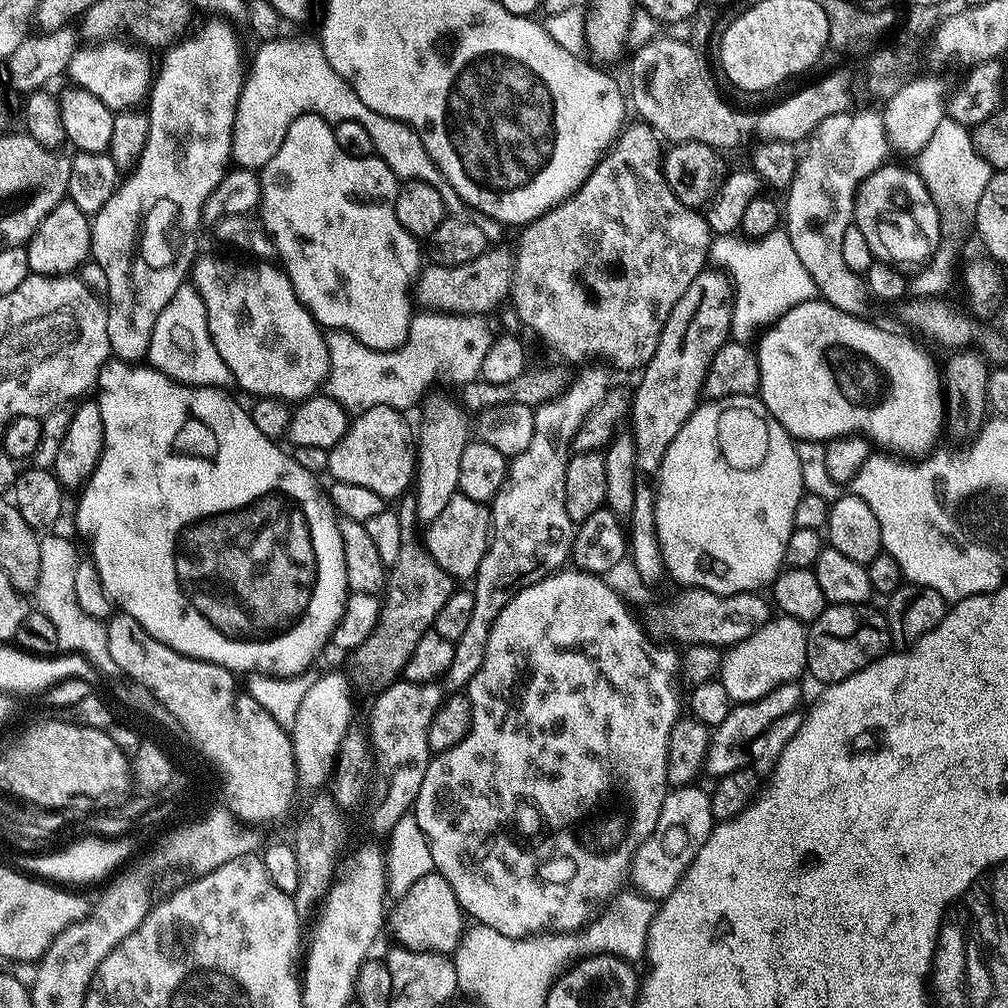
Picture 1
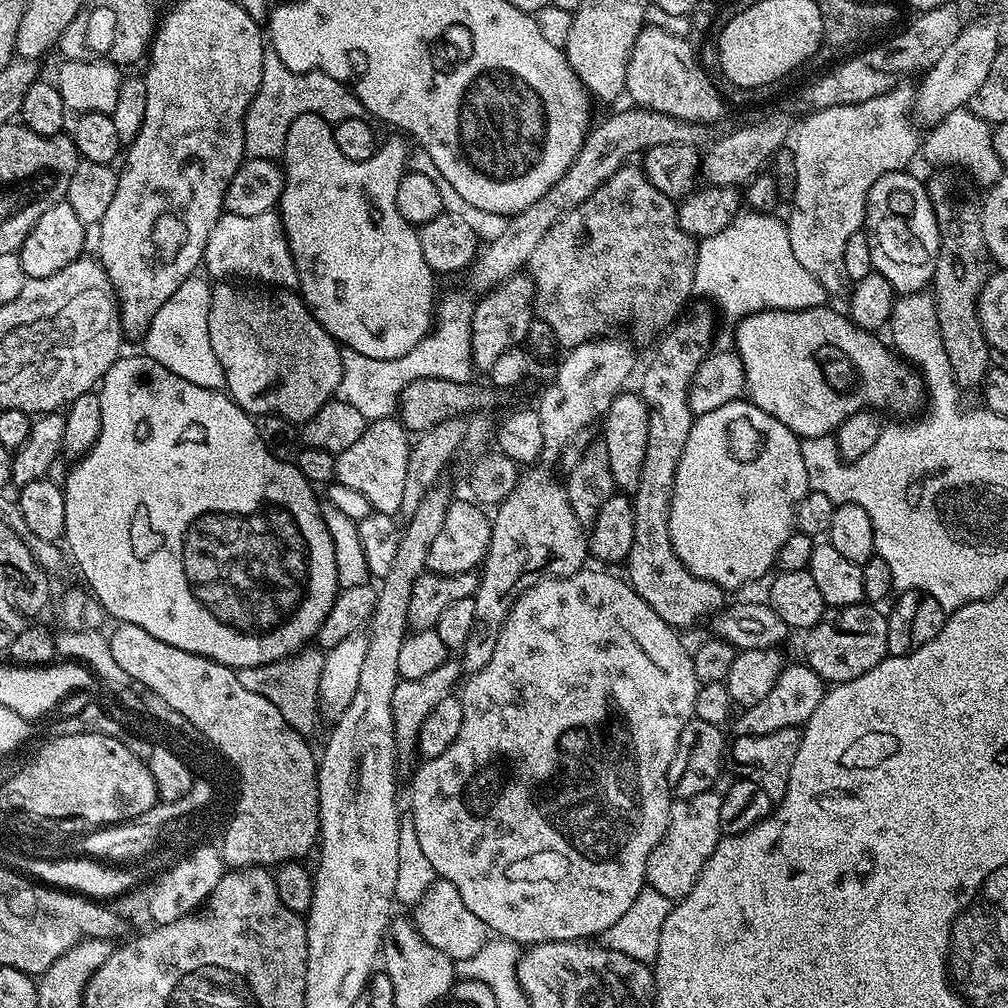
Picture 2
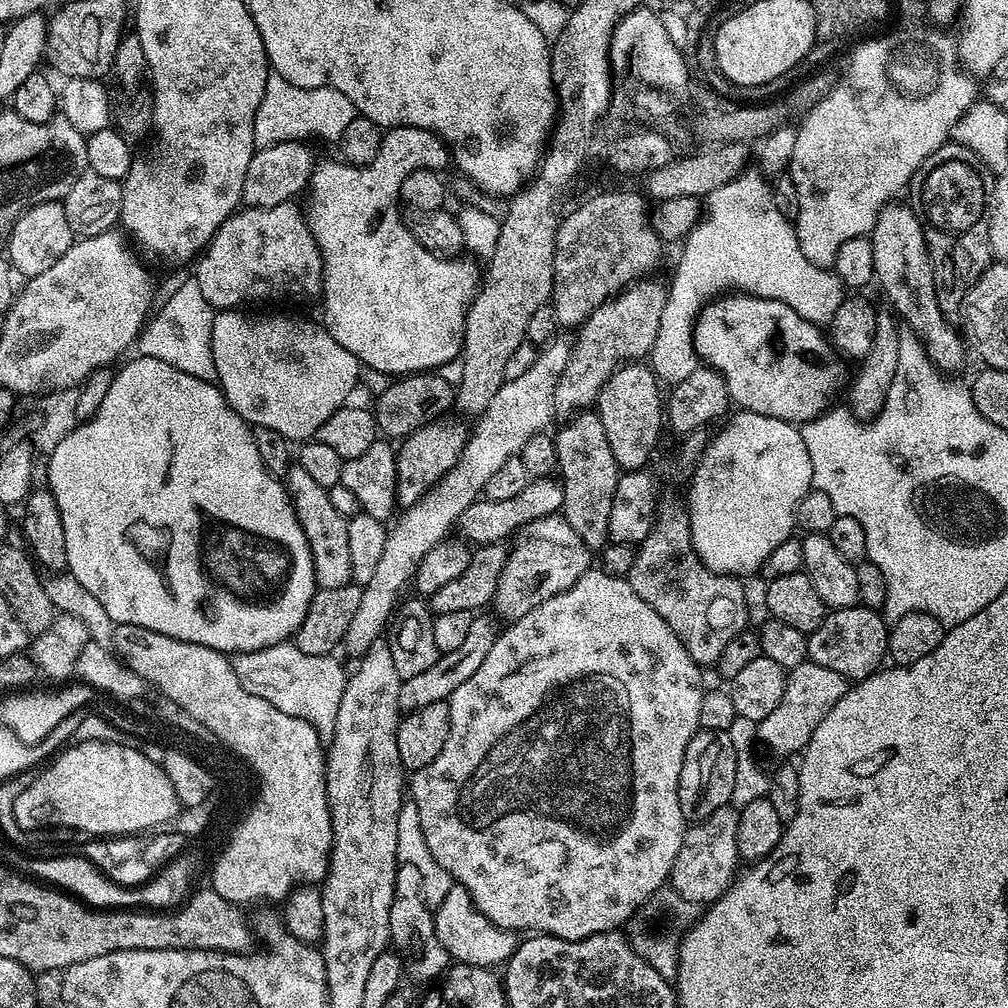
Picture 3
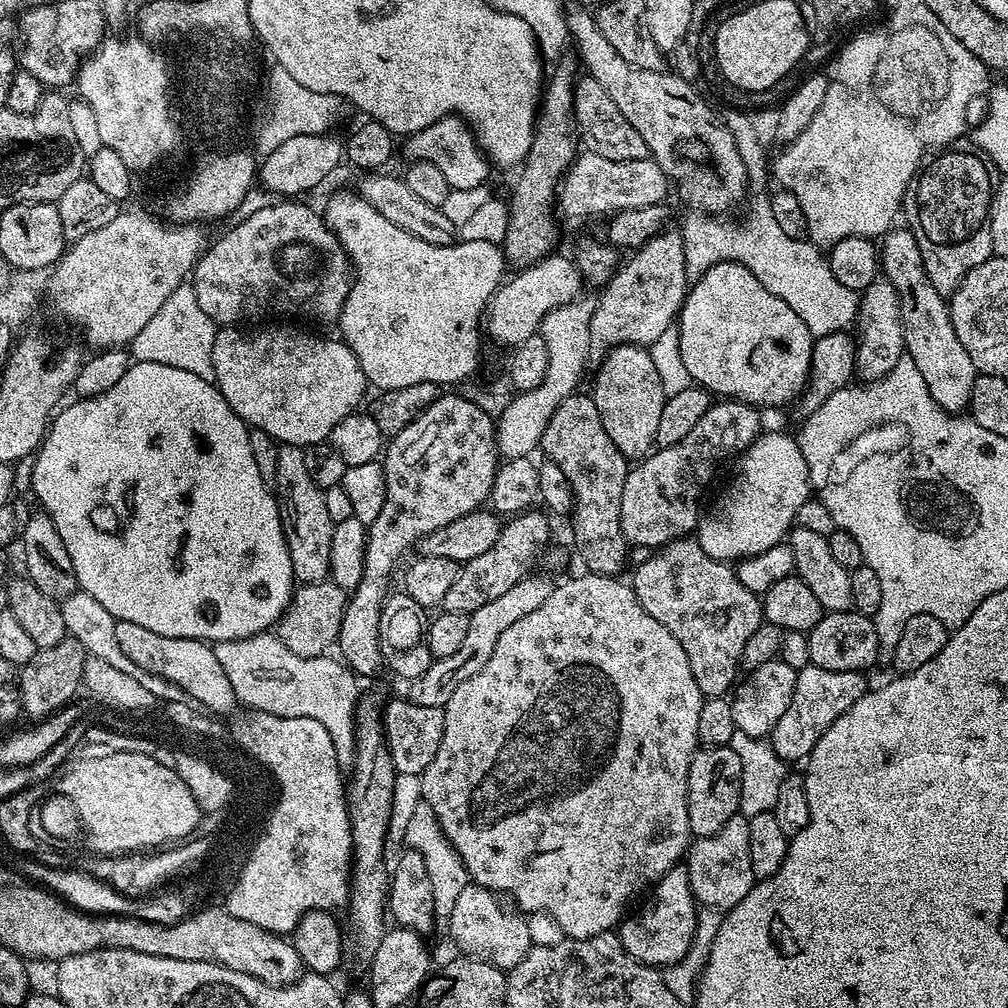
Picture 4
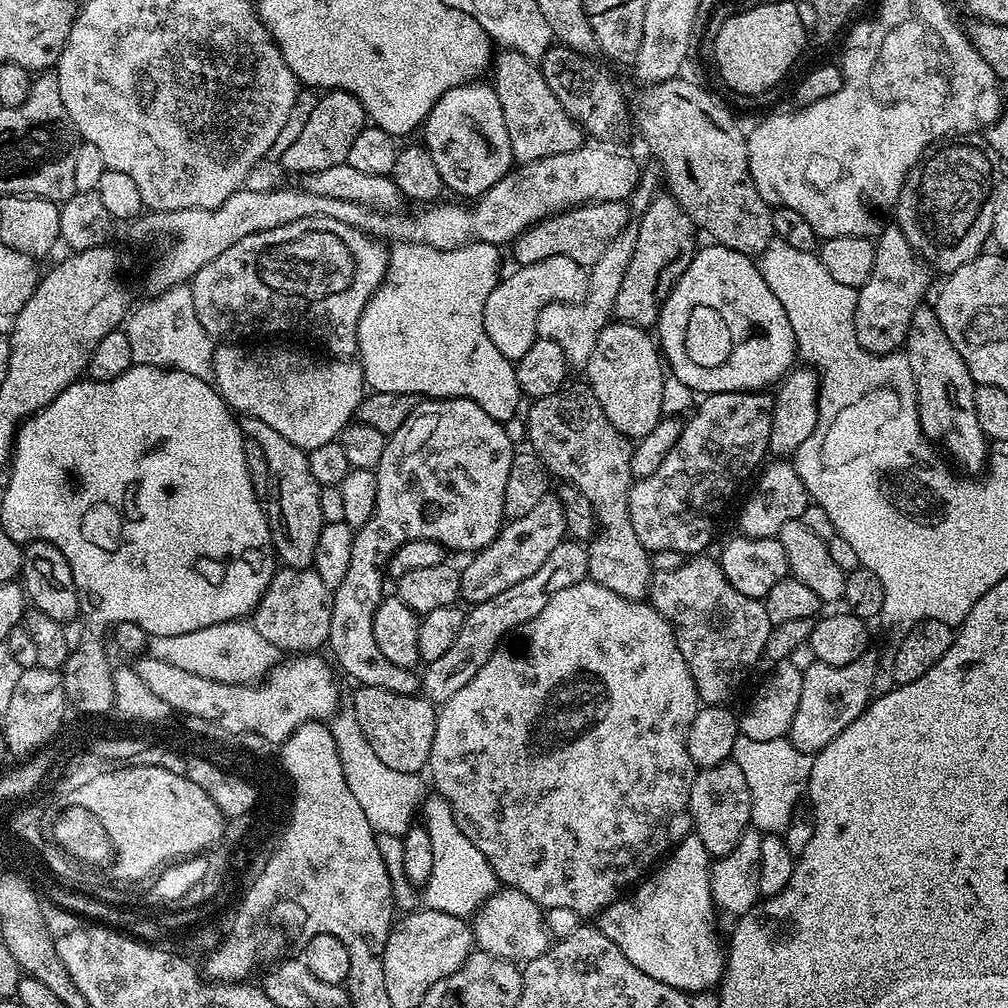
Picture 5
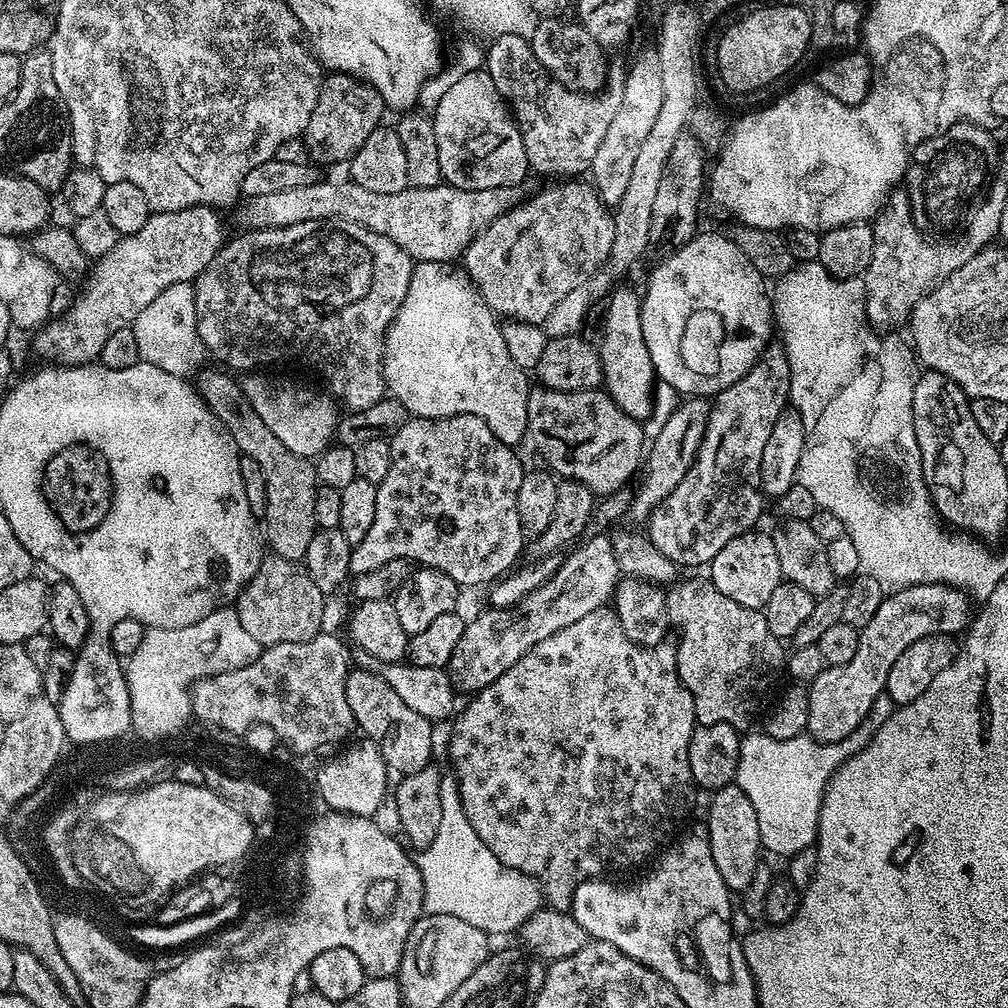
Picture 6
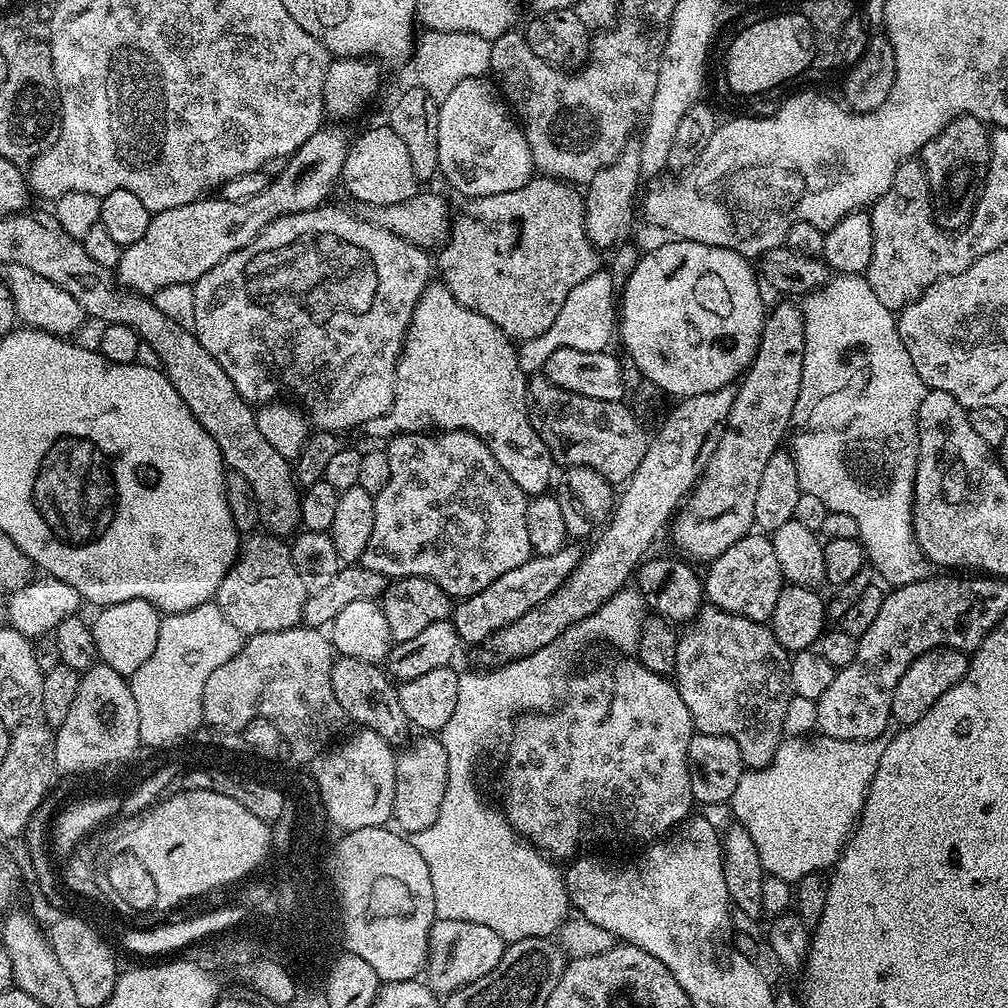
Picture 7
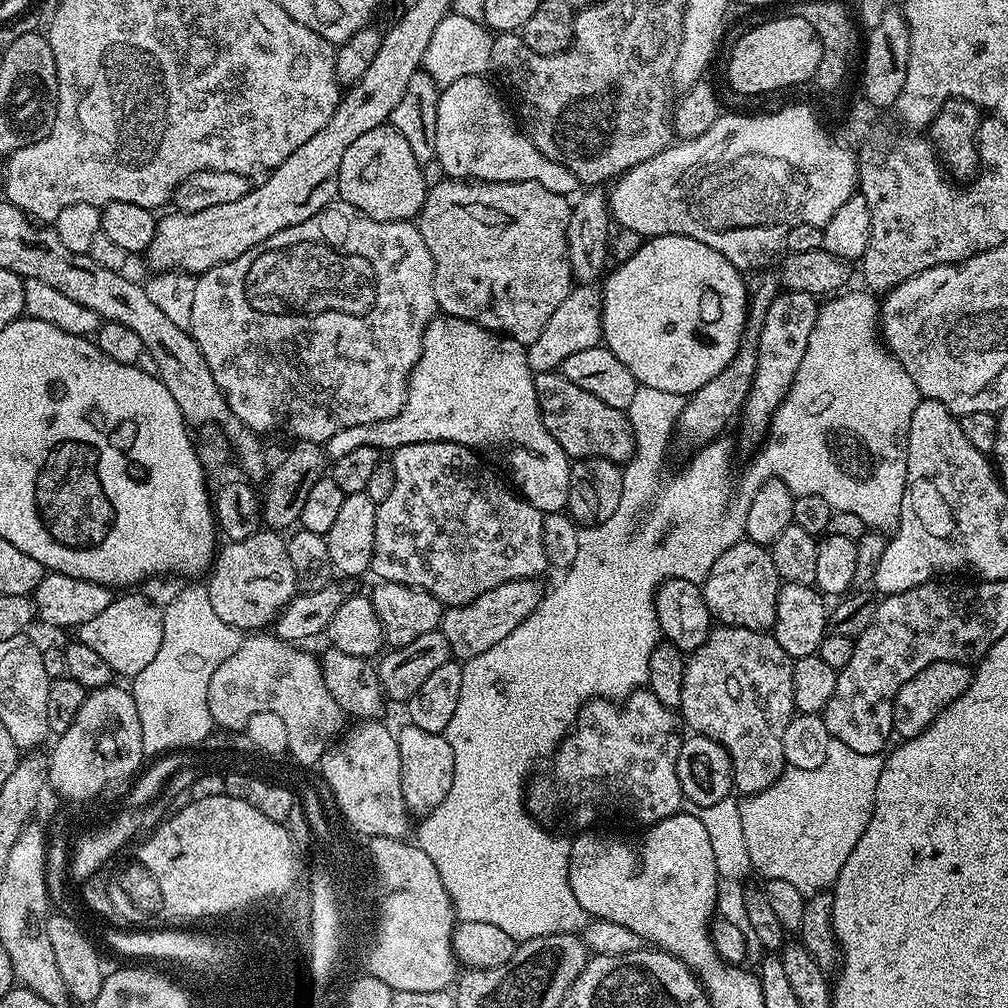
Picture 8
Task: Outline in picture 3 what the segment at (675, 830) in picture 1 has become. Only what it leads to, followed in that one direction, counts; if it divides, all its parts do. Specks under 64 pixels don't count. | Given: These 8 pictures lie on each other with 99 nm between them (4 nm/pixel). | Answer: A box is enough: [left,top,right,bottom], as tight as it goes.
[670,805,740,904]

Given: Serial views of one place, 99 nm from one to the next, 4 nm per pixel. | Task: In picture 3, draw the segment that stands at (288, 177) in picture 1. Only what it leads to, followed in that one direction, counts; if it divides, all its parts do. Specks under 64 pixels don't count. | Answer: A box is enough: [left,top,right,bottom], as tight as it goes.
[306,128,478,378]

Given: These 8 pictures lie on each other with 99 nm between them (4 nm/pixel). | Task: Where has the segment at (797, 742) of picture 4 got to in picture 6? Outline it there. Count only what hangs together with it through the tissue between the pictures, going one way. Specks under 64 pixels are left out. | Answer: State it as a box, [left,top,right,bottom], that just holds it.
[807,584,970,744]

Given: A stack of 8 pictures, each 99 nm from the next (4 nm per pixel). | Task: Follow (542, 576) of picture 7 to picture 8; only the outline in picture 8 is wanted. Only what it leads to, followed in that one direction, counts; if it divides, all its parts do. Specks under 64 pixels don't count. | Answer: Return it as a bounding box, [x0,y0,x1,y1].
[438,579,542,662]

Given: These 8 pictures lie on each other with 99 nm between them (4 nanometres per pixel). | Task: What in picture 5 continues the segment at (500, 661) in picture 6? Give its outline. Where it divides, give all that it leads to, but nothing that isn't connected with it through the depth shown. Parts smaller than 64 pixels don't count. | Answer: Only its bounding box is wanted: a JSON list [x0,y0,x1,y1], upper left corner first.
[420,584,523,704]

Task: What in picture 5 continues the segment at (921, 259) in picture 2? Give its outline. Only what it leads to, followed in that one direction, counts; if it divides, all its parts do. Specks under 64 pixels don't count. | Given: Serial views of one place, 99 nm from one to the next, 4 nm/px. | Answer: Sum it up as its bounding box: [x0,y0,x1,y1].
[906,306,986,460]

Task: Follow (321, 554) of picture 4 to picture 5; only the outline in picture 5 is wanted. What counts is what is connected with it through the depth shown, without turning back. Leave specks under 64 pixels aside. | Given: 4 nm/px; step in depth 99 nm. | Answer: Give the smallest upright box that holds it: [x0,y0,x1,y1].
[242,416,325,568]

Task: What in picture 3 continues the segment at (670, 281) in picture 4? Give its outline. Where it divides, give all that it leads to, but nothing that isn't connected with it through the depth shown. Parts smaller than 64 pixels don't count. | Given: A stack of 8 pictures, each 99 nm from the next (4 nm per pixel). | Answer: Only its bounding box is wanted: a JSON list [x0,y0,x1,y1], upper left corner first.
[554,278,668,418]

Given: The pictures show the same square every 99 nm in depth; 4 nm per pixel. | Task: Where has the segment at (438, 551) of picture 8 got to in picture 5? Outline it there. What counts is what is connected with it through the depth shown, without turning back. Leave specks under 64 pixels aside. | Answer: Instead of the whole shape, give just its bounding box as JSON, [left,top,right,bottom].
[332,398,514,616]

